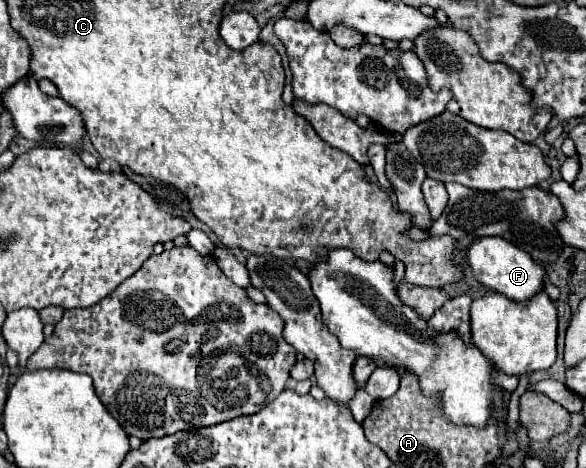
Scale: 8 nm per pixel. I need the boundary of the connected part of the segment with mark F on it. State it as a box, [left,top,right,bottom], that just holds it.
[464,237,544,301]

